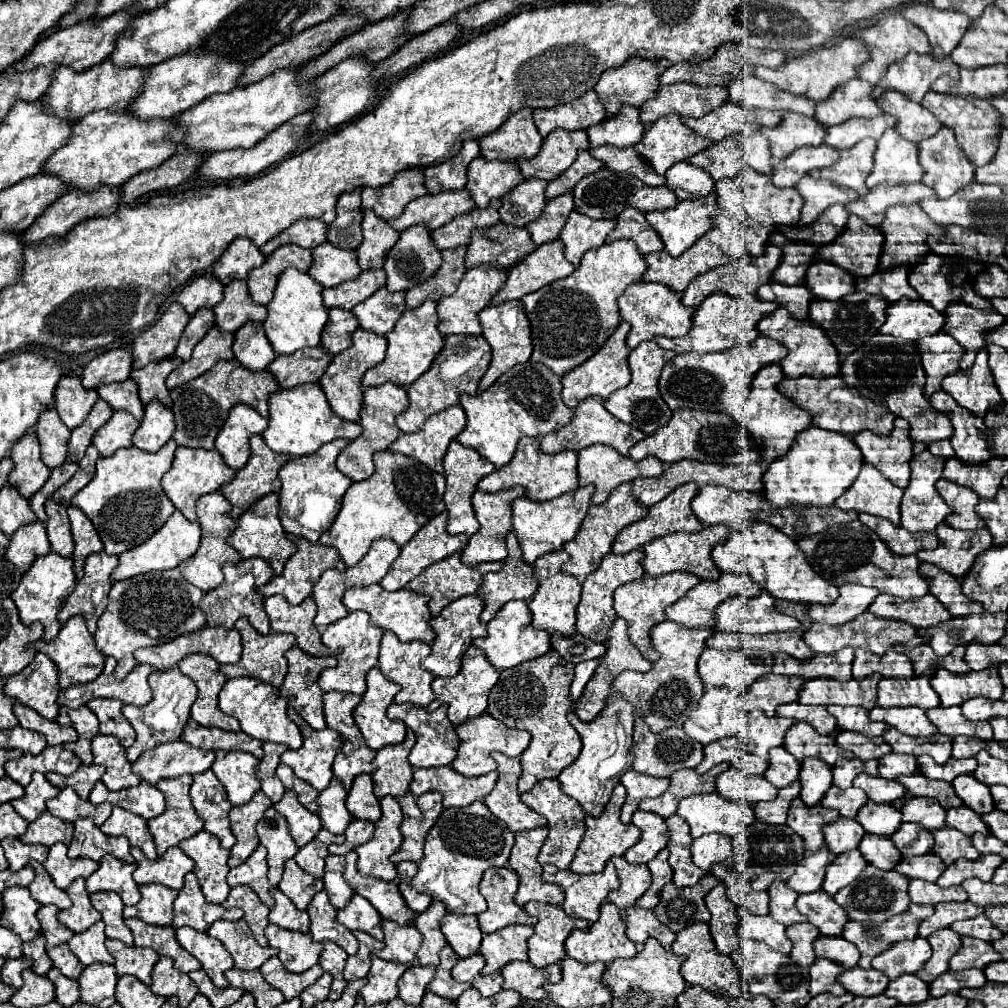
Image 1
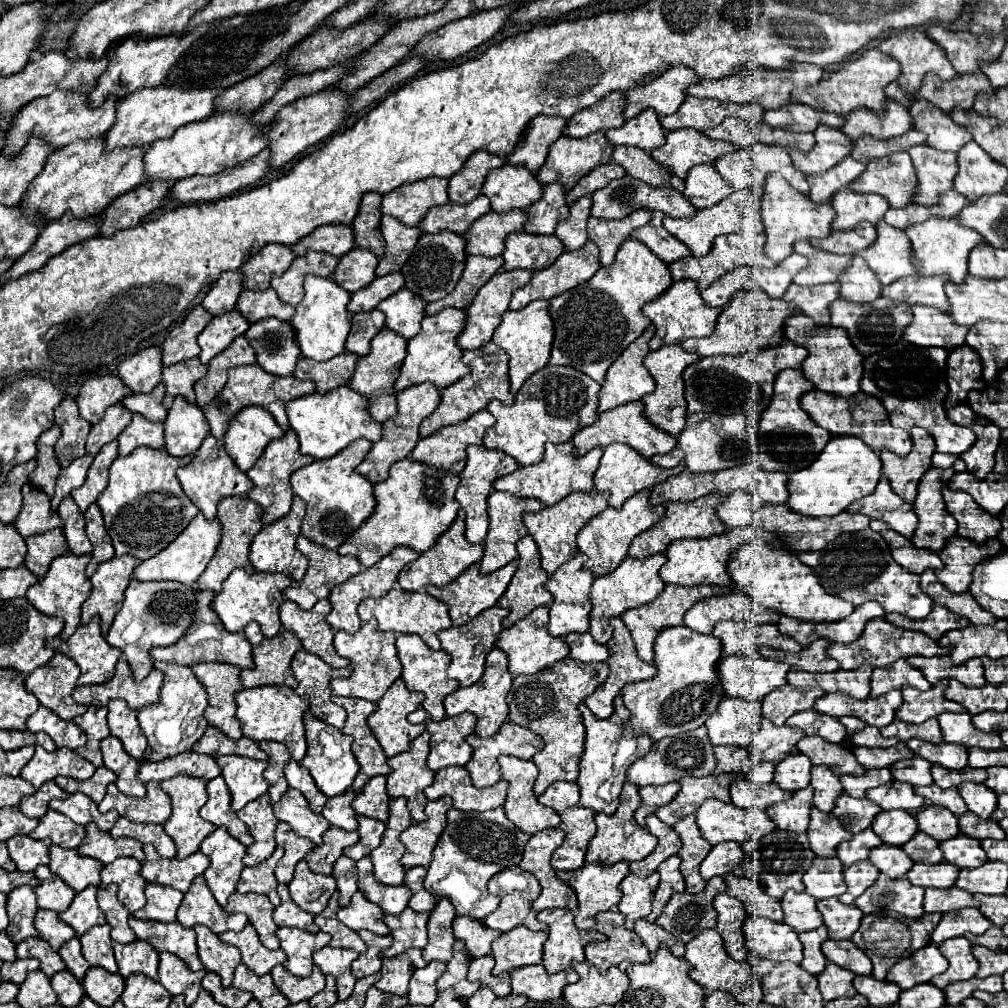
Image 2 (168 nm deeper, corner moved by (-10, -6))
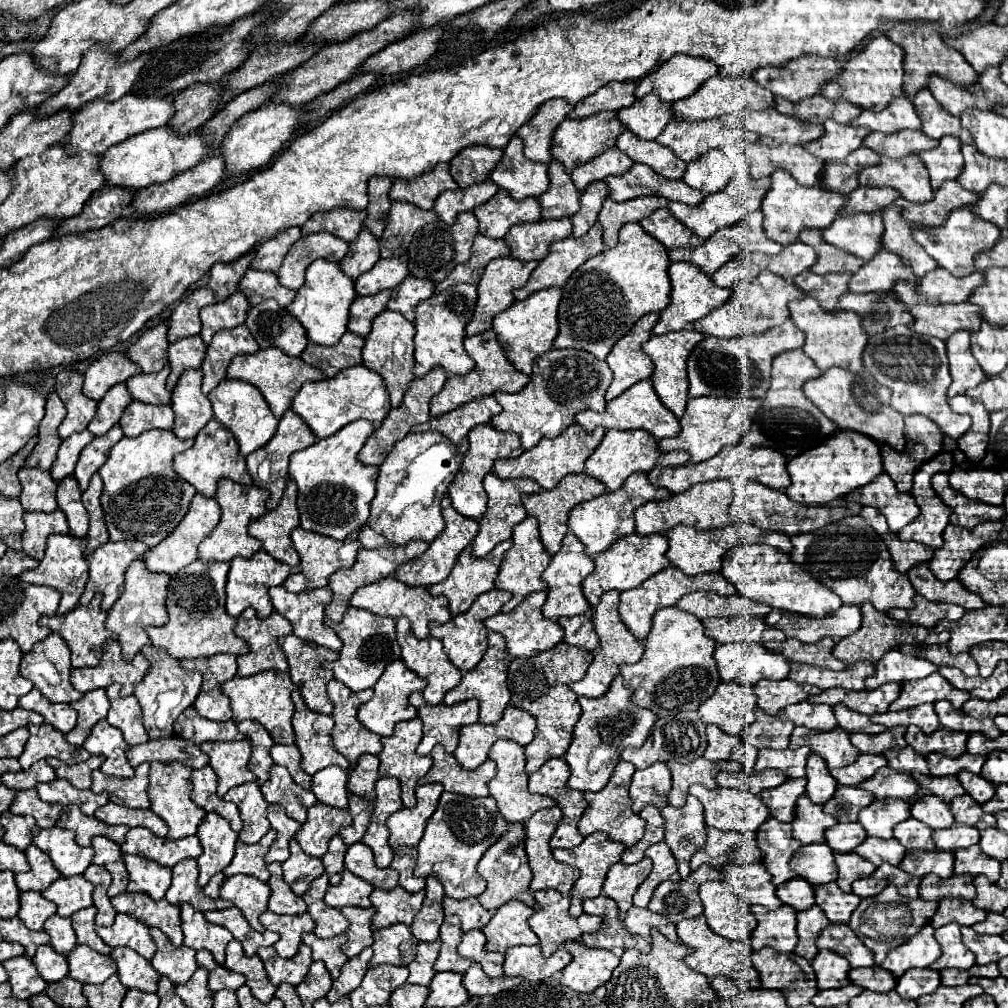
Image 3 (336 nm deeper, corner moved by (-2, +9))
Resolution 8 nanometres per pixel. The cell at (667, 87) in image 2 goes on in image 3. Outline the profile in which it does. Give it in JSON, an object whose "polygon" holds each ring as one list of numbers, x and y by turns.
{"polygon":[[676,55,670,61,662,63,656,71,644,75,638,81,634,95,640,99,648,93,656,93,662,101,674,103,692,95,702,81,716,73,718,67,708,59]]}

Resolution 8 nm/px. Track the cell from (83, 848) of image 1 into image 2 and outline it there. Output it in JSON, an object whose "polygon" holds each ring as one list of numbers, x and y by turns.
{"polygon":[[94,822,86,826,86,836,78,846,80,856,90,856,102,864,114,862,118,856,134,856,138,862,144,860,142,844,134,838,112,838,108,832,96,828]]}

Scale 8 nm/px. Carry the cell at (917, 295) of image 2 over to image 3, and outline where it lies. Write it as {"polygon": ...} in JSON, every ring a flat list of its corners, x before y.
{"polygon":[[938,267,930,273,926,273,922,279,918,279,920,285,906,285,904,281,898,281,894,285,894,293,906,303,964,303,968,299,968,293,972,293,978,285,982,285,982,275,972,273,966,277,954,277,946,269]]}

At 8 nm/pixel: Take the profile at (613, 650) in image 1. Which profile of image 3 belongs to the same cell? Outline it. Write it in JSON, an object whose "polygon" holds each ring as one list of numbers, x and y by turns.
{"polygon":[[606,591,600,599,600,603,592,609,592,621,594,621,594,627,596,627,596,633,600,637,600,653,596,653,594,661,590,663,588,667,588,673,582,681,576,681,570,685,570,689,576,693,576,695,584,695,584,697,600,697,608,691,610,687,610,681,618,675,618,667,622,663,636,663,642,653,644,653,644,645,642,641,634,639,630,635,630,631,626,629,626,625,620,621,620,615,618,615,618,597,620,597,620,591]]}

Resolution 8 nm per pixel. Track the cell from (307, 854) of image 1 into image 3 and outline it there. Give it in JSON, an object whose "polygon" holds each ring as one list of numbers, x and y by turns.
{"polygon":[[318,803,308,809,308,819,294,839,308,855,320,859,328,851,328,841,350,823,352,817,346,809,334,809]]}

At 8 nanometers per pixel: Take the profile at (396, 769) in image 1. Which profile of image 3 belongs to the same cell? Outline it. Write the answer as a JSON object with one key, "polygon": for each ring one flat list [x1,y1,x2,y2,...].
{"polygon":[[418,717,398,723,394,735,382,737,382,753,380,753,380,775,396,777,402,789,404,807,414,807,414,789,418,779,426,775,432,767,430,757,422,757,416,753,416,747,422,739,422,721]]}

